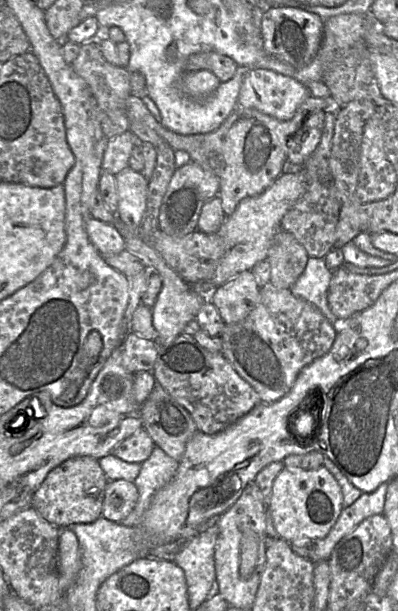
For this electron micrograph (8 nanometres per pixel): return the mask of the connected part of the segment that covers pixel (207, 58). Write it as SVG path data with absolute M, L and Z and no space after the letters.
M214 51L192 54L184 63L184 72L207 70L225 83L235 74L238 65L229 57Z

